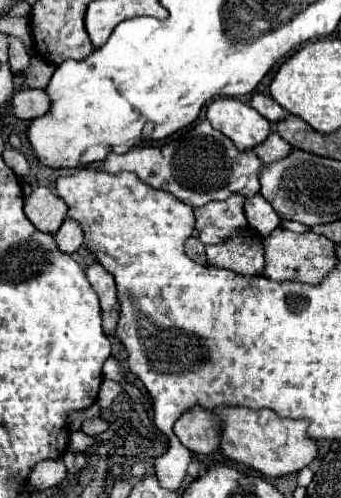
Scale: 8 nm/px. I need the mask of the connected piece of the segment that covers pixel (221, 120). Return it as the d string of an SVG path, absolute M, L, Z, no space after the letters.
M216 98L208 106L208 120L216 130L228 136L238 150L252 150L272 132L264 116L236 98Z

